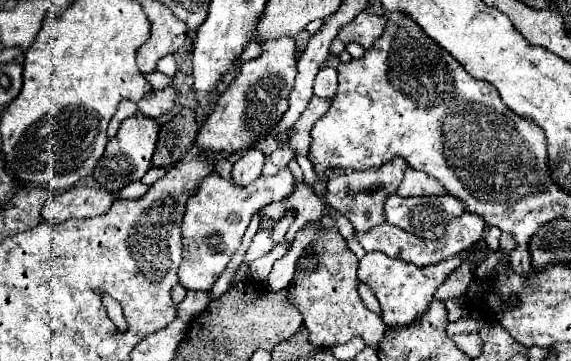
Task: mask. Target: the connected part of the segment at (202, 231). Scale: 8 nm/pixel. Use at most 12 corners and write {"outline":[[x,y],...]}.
{"outline":[[218,172],[188,198],[180,284],[208,290],[262,206],[286,200],[294,174],[246,188]]}

